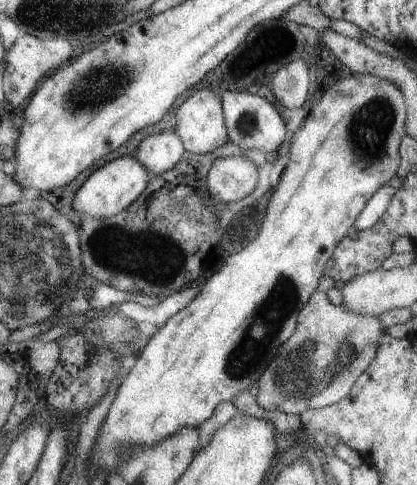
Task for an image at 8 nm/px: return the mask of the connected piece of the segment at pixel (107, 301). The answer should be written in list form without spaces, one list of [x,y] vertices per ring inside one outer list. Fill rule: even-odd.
[[[98,281],[90,289],[93,293],[89,297],[87,296],[87,300],[94,310],[104,309],[112,305],[116,306],[117,304],[121,305],[130,301],[146,307],[160,303],[160,299],[142,295],[143,292],[126,292]]]

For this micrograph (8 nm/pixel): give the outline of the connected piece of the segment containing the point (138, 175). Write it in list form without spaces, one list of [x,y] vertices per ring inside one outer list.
[[[130,156],[116,158],[112,162],[106,162],[86,178],[74,196],[74,210],[78,210],[80,214],[90,214],[100,218],[118,214],[146,190],[146,184],[148,184],[148,170],[136,158],[130,158]]]

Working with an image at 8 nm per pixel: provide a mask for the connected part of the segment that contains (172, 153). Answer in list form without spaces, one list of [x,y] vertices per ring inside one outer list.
[[[173,129],[161,131],[160,134],[150,134],[140,142],[136,158],[150,172],[162,174],[182,158],[186,146],[182,141]]]

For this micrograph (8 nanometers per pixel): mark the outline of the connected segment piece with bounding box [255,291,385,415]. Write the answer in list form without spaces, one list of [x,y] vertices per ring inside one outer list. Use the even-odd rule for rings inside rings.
[[[316,291],[311,299],[303,306],[300,312],[299,326],[296,327],[294,336],[280,347],[280,356],[271,357],[271,363],[264,369],[260,380],[257,380],[257,403],[266,410],[280,411],[300,415],[311,409],[320,409],[336,404],[348,394],[356,380],[371,366],[379,350],[379,340],[385,332],[383,321],[370,314],[352,312],[344,304],[334,305],[328,300],[326,292]]]

